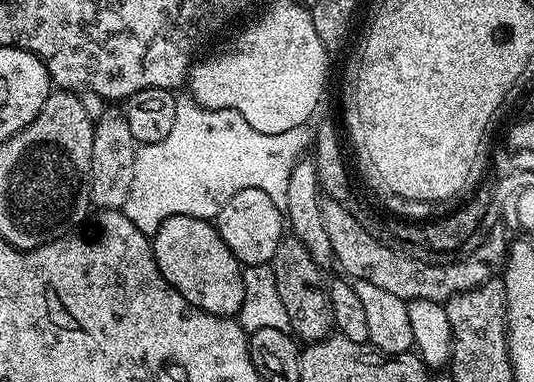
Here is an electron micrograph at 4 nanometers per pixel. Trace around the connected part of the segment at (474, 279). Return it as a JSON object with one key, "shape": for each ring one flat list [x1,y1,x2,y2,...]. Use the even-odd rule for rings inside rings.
{"shape":[[332,200,324,201,323,215,329,231,329,244,333,244,335,262,343,265,348,279,369,280,369,284,377,284,385,288,385,292,393,292,393,296,401,296,404,302,413,300,431,300,446,303,455,294,464,294,467,290,485,284,496,277,507,265,509,253,509,237,503,230,495,230,480,241,470,254,453,262,423,262,420,258,410,258,398,250,380,242,366,225,359,226,359,218,347,211,341,203]]}

